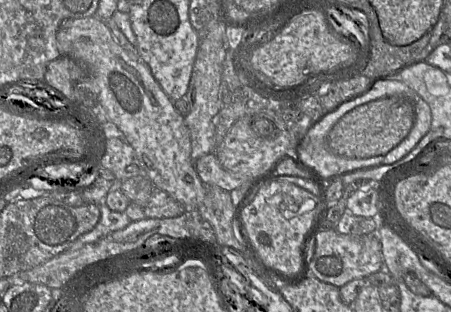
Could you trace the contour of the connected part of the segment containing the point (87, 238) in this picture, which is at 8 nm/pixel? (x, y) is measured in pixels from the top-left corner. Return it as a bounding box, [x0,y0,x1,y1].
[70,203,131,249]

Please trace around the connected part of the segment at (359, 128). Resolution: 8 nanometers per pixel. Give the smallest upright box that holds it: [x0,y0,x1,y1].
[327,96,414,158]

